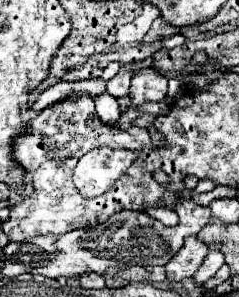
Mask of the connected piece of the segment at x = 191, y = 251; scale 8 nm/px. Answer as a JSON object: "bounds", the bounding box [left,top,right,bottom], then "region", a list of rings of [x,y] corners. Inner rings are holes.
{"bounds":[164,237,208,281],"region":[[[186,237],[182,249],[164,265],[166,277],[170,281],[192,277],[206,259],[206,255],[208,255],[208,245],[204,241],[200,241],[198,237]]]}

